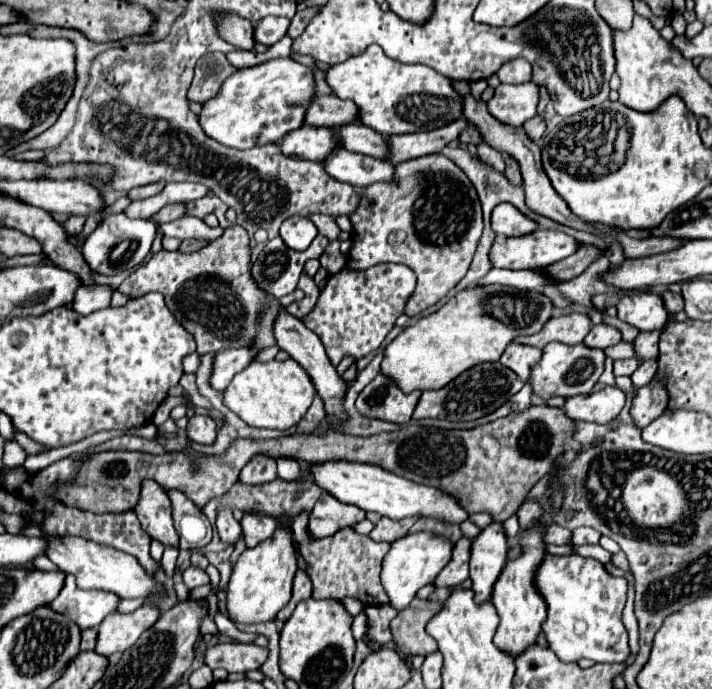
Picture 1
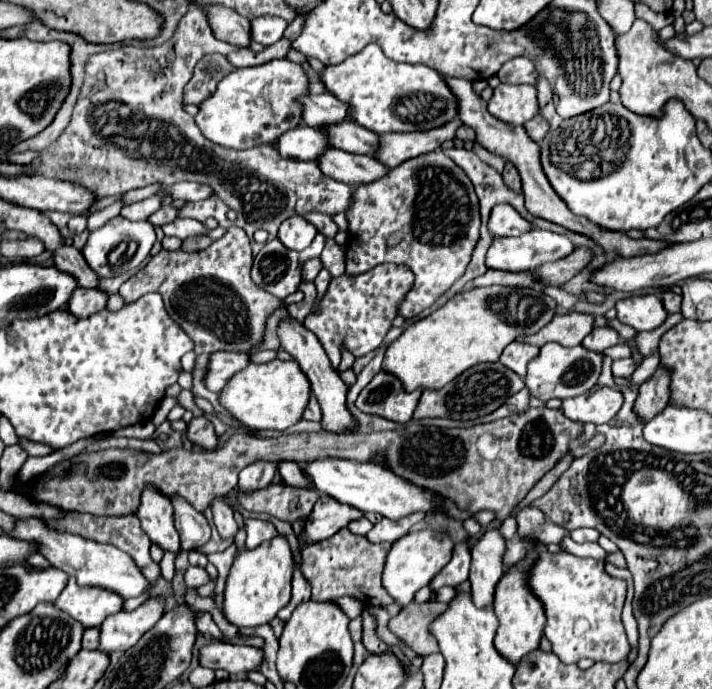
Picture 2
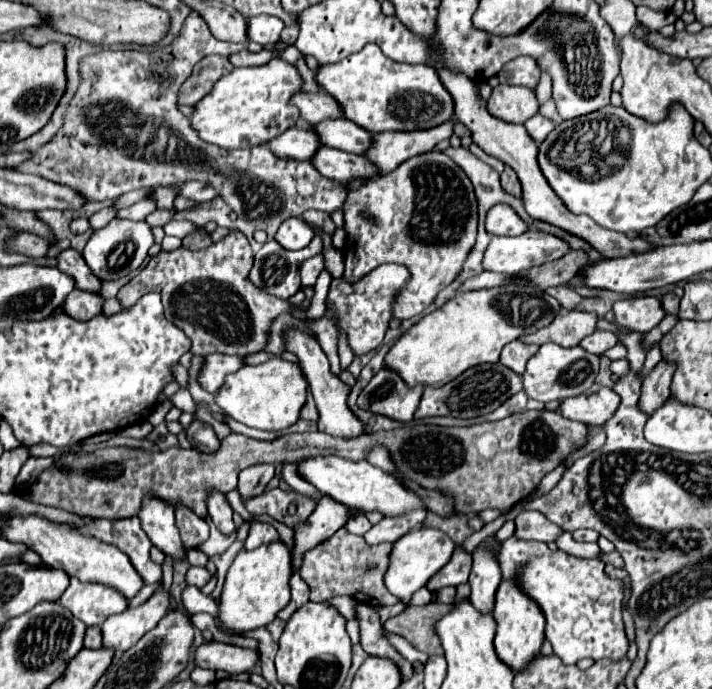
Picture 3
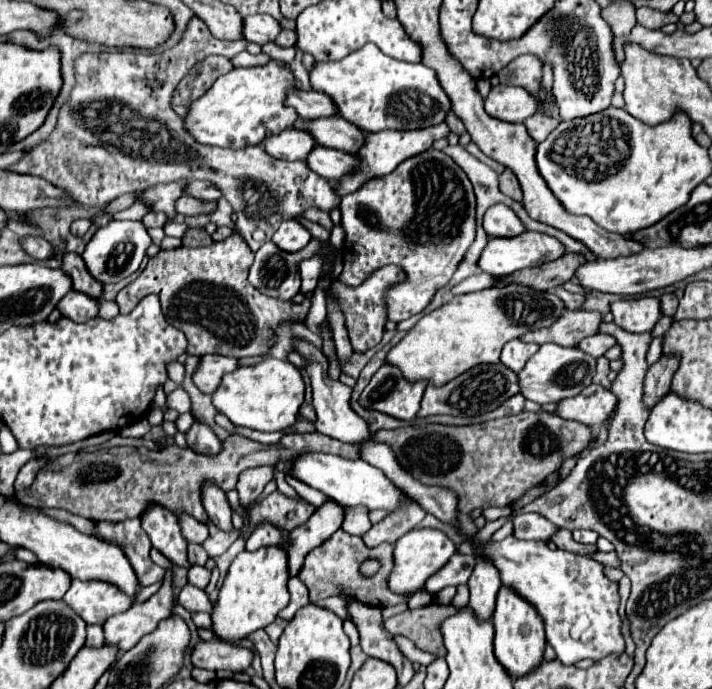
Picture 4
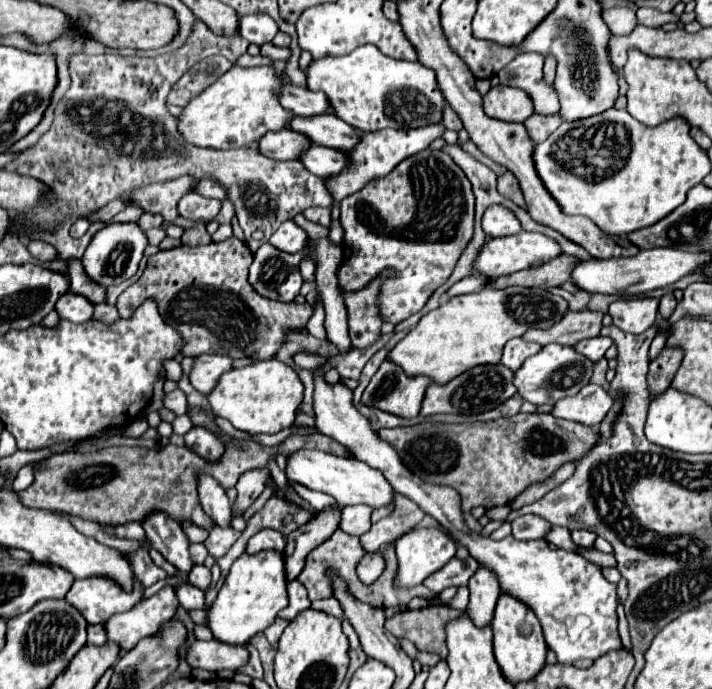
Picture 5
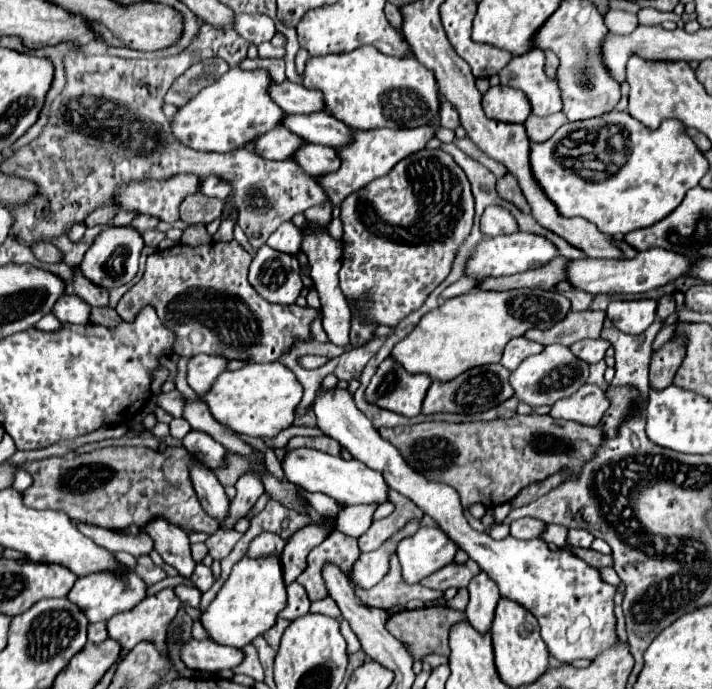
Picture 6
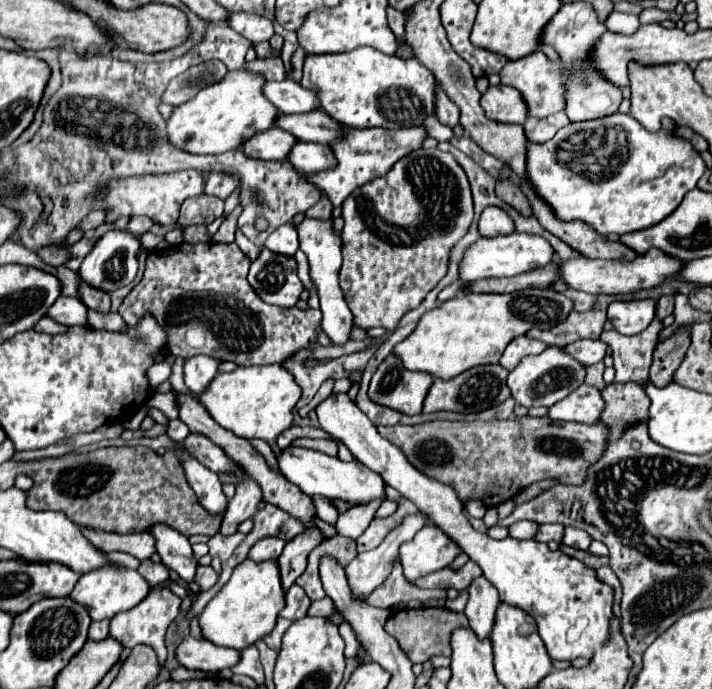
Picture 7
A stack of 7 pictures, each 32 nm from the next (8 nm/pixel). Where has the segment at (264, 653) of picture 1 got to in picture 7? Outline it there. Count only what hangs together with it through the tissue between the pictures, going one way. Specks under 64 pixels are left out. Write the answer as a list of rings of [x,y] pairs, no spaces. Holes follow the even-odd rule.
[[[184,638],[176,648],[176,660],[190,670],[202,672],[220,672],[224,668],[232,668],[240,658],[238,650],[214,646],[208,640],[198,638]]]

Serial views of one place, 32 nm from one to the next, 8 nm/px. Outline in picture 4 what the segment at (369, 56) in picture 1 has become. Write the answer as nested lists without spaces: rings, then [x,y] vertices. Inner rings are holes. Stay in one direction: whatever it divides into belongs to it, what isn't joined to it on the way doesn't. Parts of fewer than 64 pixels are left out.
[[[364,44],[340,60],[316,62],[310,70],[310,86],[312,90],[328,94],[338,116],[358,126],[362,132],[426,128],[444,122],[450,110],[450,100],[438,84],[434,70],[420,62],[412,64],[388,58],[374,44]]]

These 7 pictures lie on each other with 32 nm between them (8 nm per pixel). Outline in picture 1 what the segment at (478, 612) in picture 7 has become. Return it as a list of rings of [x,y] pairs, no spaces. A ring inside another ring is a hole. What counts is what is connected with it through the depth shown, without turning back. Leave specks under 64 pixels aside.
[[[492,522],[472,540],[470,580],[476,604],[490,602],[492,586],[506,564],[506,534],[502,522]]]

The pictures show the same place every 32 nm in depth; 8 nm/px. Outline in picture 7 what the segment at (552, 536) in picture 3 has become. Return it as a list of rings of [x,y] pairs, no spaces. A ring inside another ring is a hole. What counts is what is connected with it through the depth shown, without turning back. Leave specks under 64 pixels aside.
[[[522,520],[522,522],[516,522],[514,526],[510,526],[508,534],[510,534],[512,538],[516,538],[516,540],[526,540],[526,538],[532,538],[532,536],[536,534],[536,528],[538,528],[536,522],[526,522],[526,520]]]

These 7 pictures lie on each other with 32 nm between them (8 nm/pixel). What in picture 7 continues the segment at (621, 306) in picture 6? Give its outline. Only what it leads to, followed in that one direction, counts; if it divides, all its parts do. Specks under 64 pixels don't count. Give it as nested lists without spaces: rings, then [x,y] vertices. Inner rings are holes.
[[[630,300],[630,302],[612,302],[608,308],[608,320],[614,330],[626,336],[640,334],[654,320],[656,302],[654,300]]]

